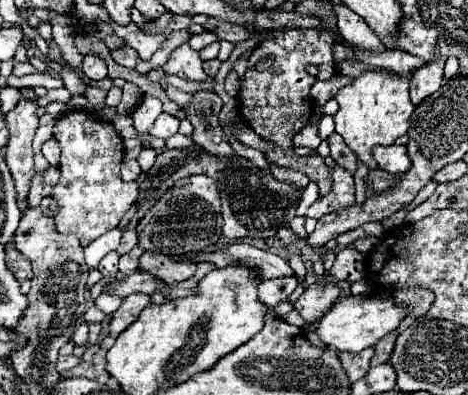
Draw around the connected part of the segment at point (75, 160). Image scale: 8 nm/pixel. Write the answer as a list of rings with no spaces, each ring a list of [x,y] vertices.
[[[67,111],[53,127],[53,135],[61,145],[61,179],[53,187],[53,199],[59,211],[55,213],[55,229],[63,235],[73,233],[87,247],[103,233],[115,229],[127,209],[137,199],[137,183],[125,183],[119,175],[123,159],[123,139],[111,123],[103,123],[89,111]]]

